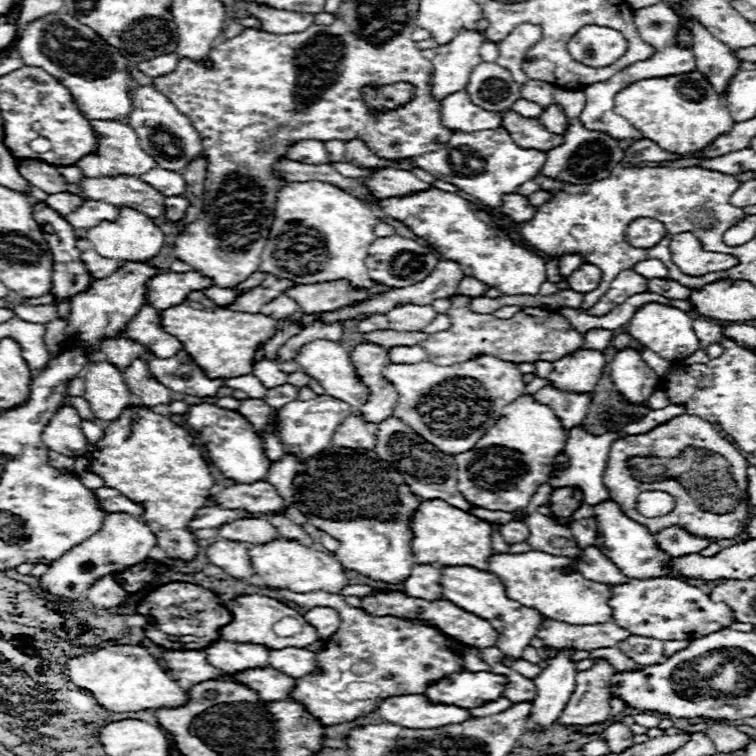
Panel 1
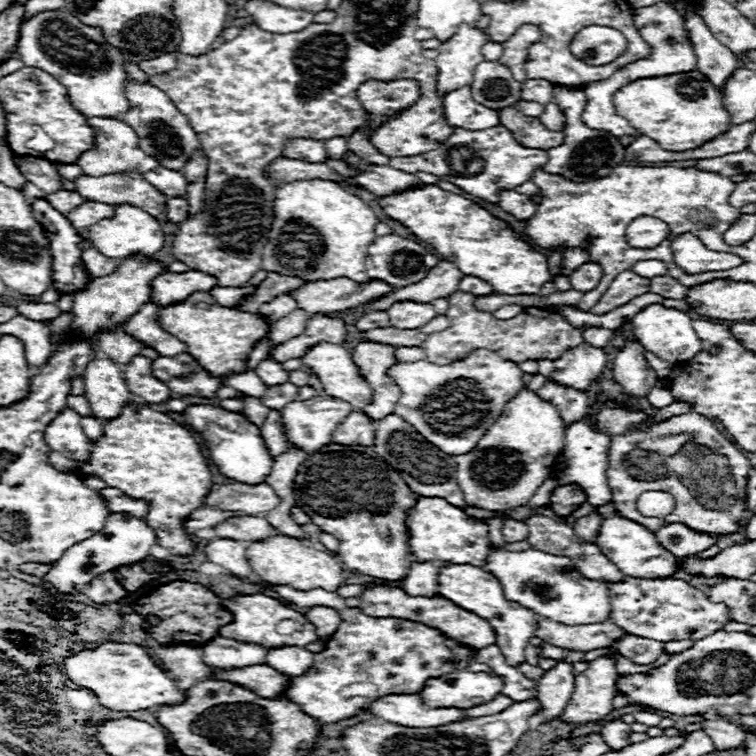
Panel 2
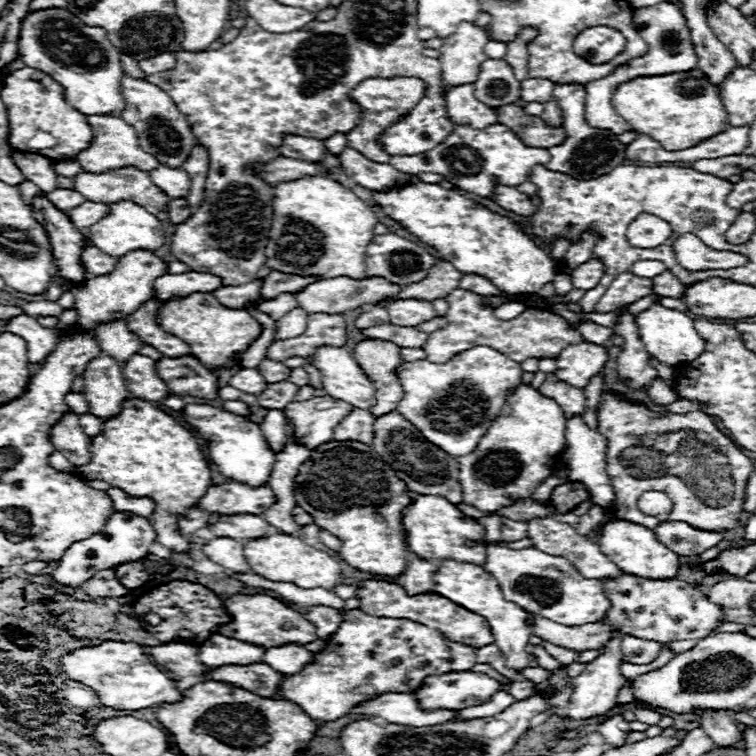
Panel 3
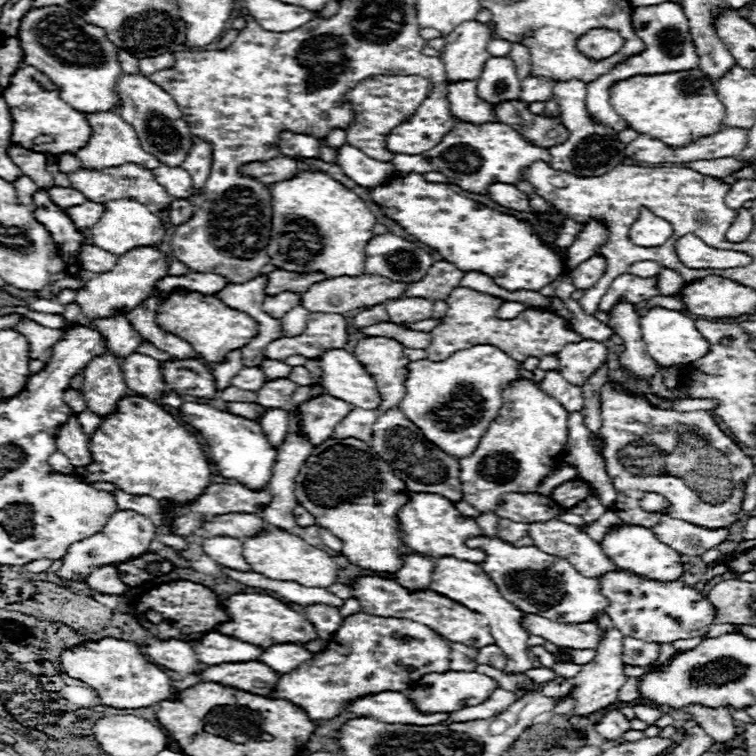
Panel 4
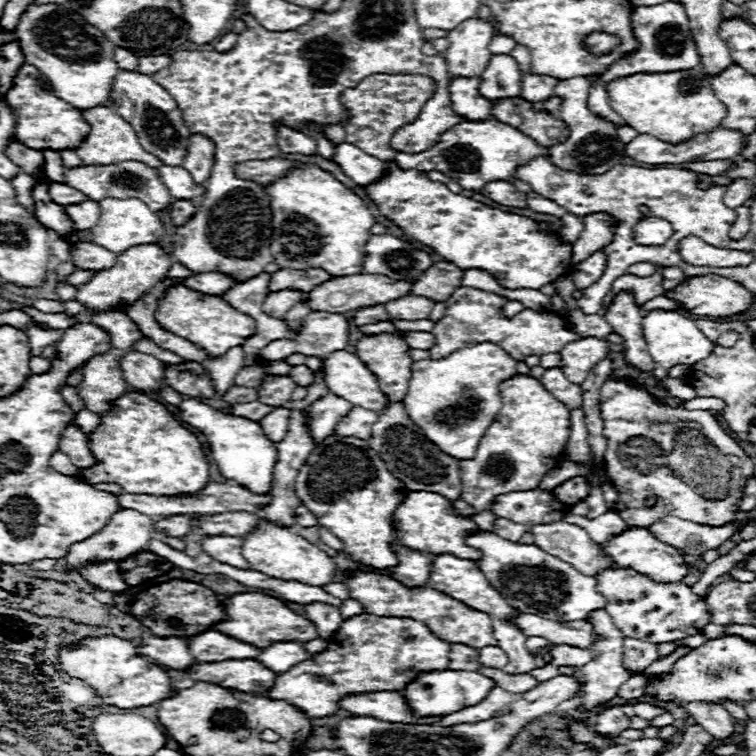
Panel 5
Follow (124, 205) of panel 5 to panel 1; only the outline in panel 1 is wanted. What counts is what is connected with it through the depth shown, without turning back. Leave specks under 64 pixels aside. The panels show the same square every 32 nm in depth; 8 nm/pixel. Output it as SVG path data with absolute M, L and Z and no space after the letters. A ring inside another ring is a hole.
M128 206L118 208L118 218L114 222L104 220L98 226L88 228L86 238L92 242L94 250L100 252L100 256L114 258L114 260L152 260L164 246L164 234L154 224L154 220L144 212Z

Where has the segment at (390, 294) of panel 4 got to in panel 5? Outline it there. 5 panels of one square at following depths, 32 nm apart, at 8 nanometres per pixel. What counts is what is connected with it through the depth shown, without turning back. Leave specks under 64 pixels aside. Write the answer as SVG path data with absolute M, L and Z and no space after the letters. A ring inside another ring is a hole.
M356 274L356 276L340 276L334 280L328 280L326 284L316 286L310 296L310 308L312 310L324 310L324 312L350 312L354 308L362 306L374 306L374 304L386 304L386 300L396 300L398 296L410 294L410 288L416 280L392 280L382 274Z

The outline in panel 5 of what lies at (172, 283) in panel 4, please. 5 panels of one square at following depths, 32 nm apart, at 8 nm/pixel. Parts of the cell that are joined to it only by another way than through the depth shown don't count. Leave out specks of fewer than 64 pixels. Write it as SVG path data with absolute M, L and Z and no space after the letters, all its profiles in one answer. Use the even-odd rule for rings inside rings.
M206 272L206 274L194 274L188 280L174 280L174 278L166 278L164 284L174 284L174 282L182 282L194 290L206 292L206 294L214 294L214 296L222 296L226 290L230 290L232 286L236 286L238 282L232 276L220 274L220 272Z

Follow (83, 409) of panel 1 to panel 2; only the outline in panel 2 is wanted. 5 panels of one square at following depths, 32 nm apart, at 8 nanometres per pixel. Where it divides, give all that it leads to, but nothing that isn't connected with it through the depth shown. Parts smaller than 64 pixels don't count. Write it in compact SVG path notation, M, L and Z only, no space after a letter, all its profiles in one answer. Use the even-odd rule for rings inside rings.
M68 394L68 396L66 396L66 402L68 402L68 406L70 406L74 412L78 412L80 416L92 416L92 412L90 412L90 404L86 402L84 396Z

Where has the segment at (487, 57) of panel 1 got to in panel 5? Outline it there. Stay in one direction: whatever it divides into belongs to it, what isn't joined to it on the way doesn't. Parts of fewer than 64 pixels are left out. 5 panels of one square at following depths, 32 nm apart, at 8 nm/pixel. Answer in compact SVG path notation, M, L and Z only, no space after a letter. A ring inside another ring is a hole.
M494 34L492 42L490 42L490 52L492 52L492 54L502 54L502 52L510 54L514 46L516 46L516 40L514 40L512 36L506 36L506 34Z

